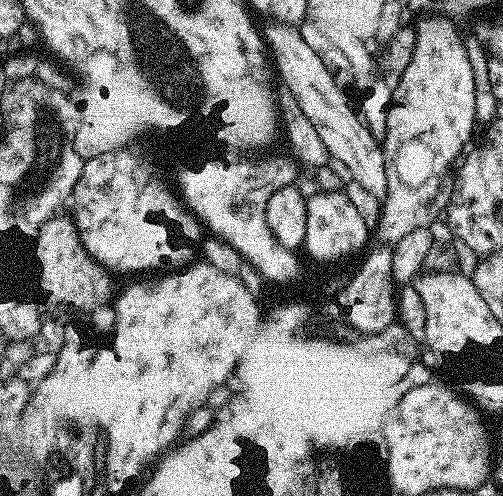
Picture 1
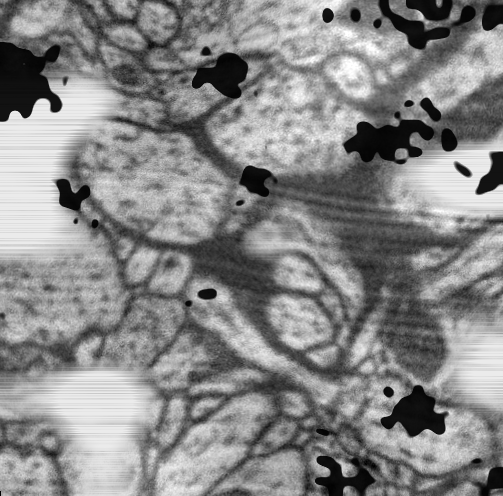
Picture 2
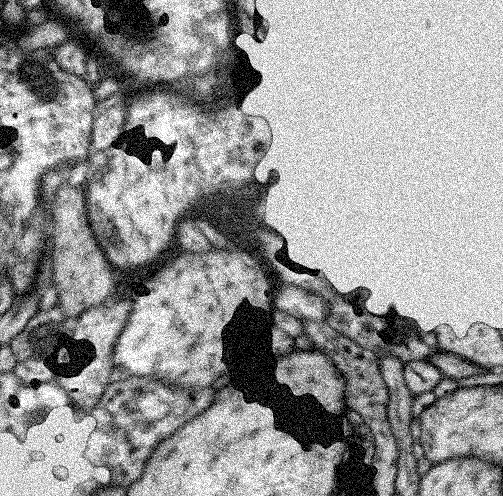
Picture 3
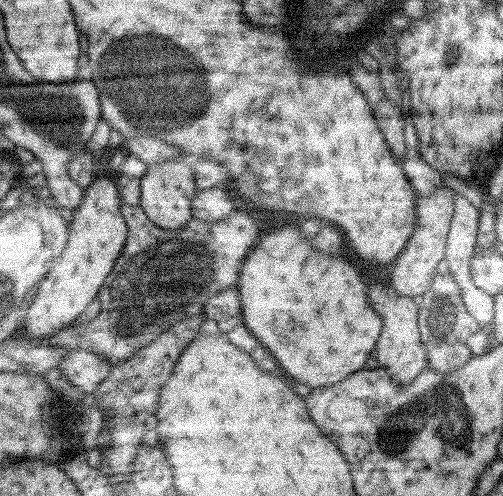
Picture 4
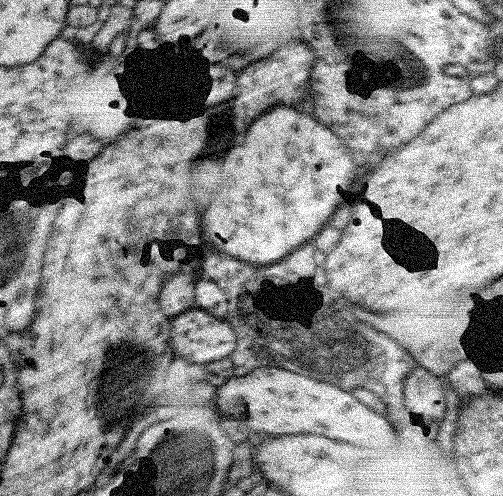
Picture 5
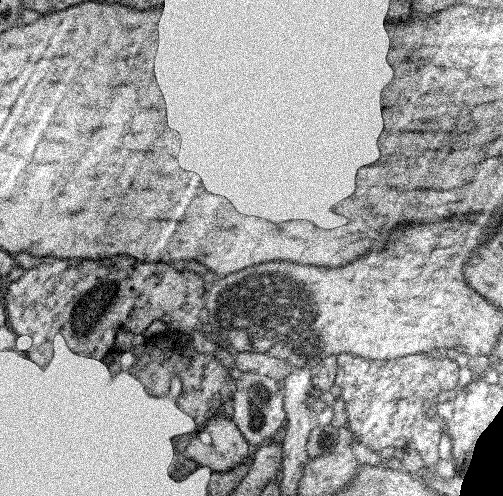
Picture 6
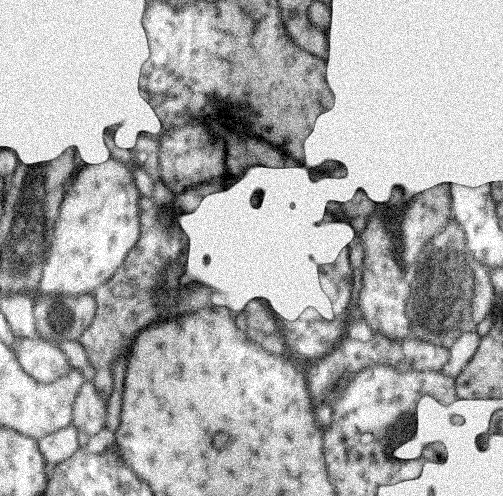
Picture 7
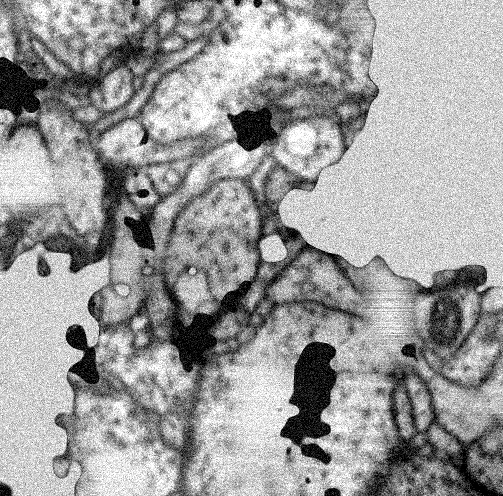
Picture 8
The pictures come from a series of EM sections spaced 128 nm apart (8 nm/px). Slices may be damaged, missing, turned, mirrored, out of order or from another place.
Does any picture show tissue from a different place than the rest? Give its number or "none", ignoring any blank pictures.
6

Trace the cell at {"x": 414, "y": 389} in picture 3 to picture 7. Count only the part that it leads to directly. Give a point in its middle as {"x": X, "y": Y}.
{"x": 47, "y": 362}

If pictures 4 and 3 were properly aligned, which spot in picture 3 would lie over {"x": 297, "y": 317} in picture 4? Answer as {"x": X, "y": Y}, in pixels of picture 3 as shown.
{"x": 217, "y": 308}

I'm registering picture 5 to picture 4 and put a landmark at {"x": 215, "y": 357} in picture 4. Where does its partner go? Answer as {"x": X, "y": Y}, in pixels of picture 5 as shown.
{"x": 359, "y": 263}

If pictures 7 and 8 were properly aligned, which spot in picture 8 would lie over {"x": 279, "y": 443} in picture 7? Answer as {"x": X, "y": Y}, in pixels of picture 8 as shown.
{"x": 223, "y": 443}

